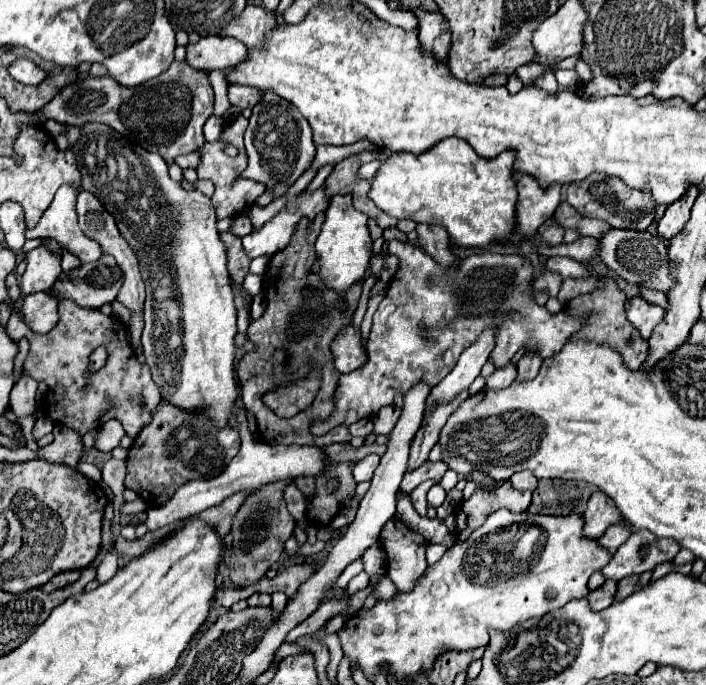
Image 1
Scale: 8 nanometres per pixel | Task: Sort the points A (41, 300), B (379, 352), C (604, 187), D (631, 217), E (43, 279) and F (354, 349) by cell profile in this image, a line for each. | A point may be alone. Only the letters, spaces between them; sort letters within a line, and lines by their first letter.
A
B
C D
E
F

